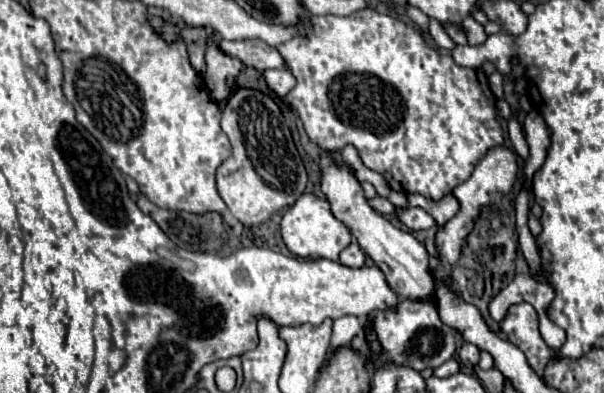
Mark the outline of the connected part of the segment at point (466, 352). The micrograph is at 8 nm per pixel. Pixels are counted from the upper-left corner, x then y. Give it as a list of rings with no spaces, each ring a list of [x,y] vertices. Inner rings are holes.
[[[464,343],[462,349],[460,349],[460,353],[458,353],[458,357],[460,357],[460,363],[462,363],[468,371],[474,371],[474,367],[476,367],[478,361],[480,361],[480,349],[478,349],[476,345],[472,345],[472,343]]]

